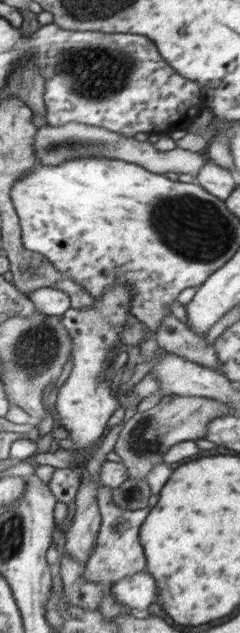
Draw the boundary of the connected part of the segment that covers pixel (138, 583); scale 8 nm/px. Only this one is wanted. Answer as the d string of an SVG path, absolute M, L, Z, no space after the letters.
M146 568L136 575L122 577L112 587L113 597L133 614L145 615L146 609L156 601L156 581Z

